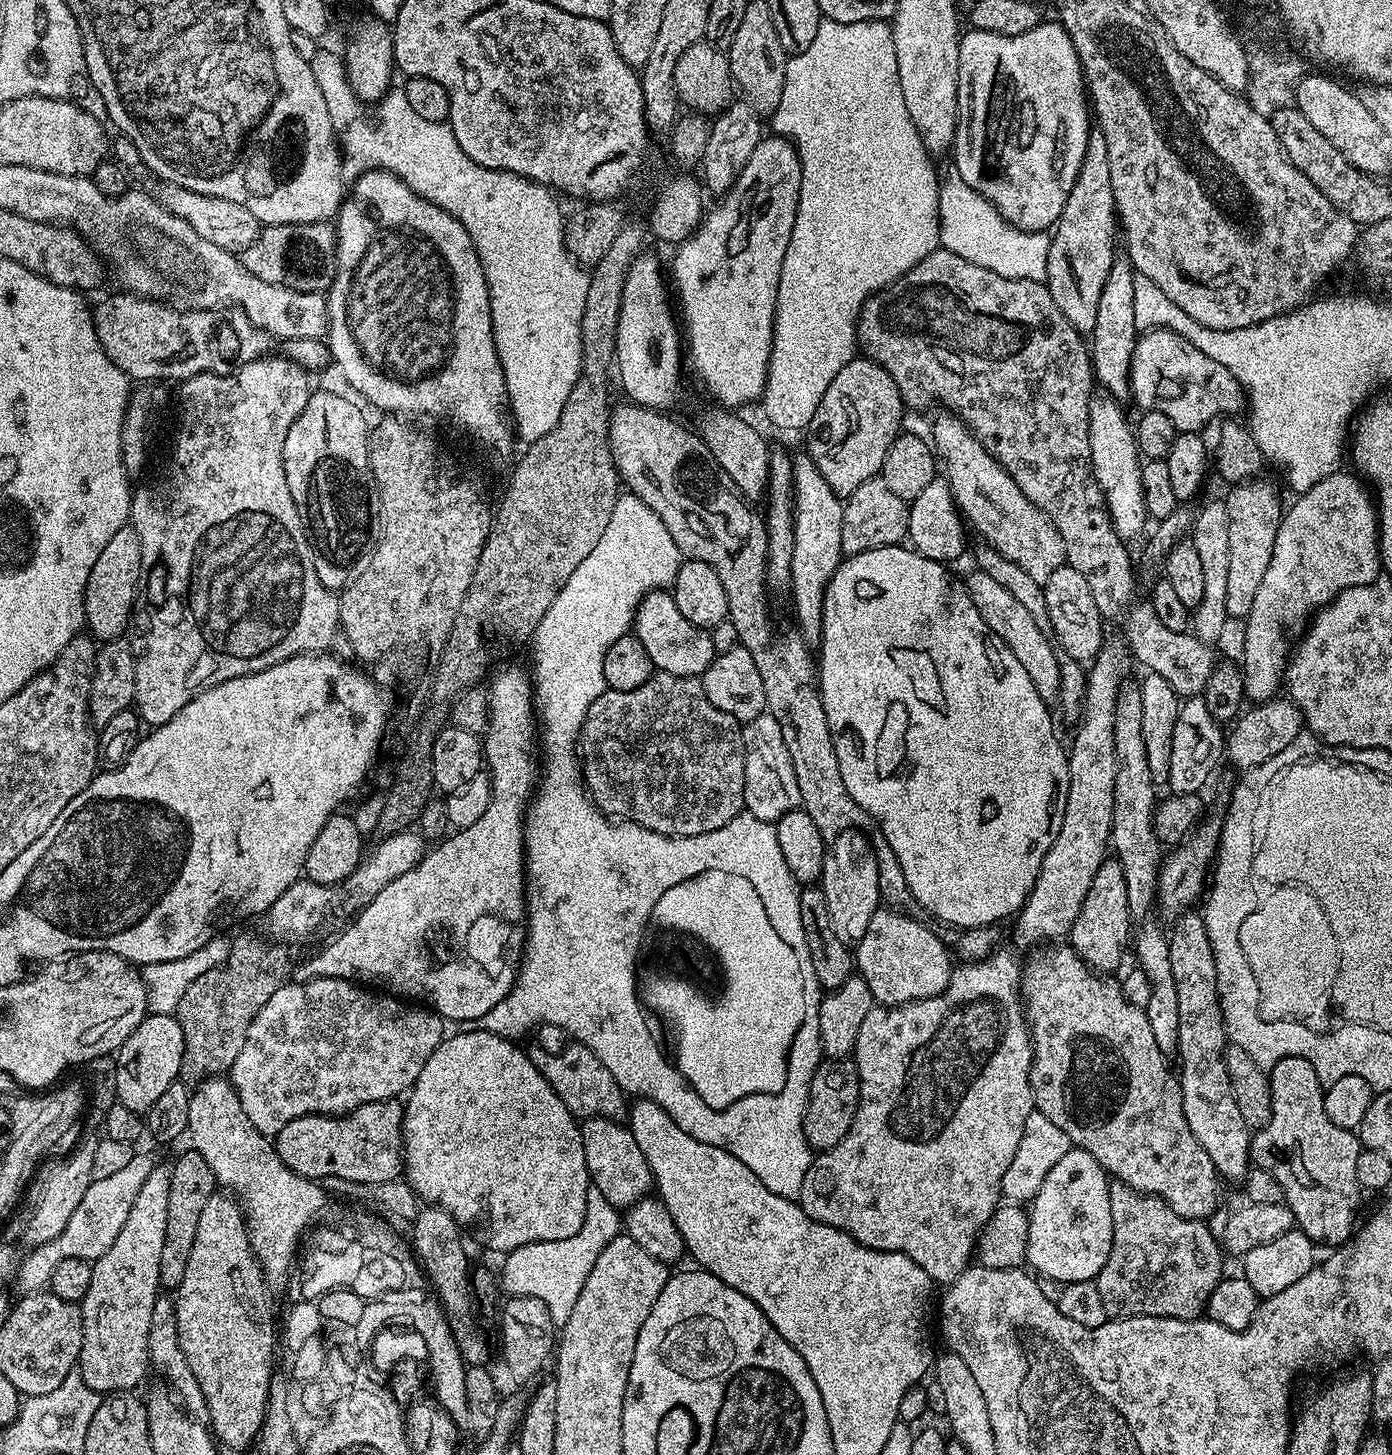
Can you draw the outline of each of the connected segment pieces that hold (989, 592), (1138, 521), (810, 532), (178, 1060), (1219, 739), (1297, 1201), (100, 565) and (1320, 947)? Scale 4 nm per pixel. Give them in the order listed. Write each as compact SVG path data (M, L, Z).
M980 569L972 572L969 580L966 580L966 587L986 626L990 626L990 630L994 630L994 634L998 634L1006 646L1010 646L1010 654L1022 662L1026 674L1030 674L1030 682L1034 682L1034 690L1038 690L1041 698L1045 702L1059 701L1061 657L1045 629L1040 628L1038 622L1034 622L1034 618L1022 607L1022 602L1015 600L990 574Z
M1107 394L1093 395L1090 402L1090 458L1100 493L1108 507L1116 533L1125 542L1131 541L1144 528L1144 520L1149 519L1142 494L1142 457L1136 446L1133 425L1124 417L1121 401Z
M806 454L792 456L792 512L794 514L794 558L790 558L790 578L792 587L792 612L796 615L794 626L799 629L802 638L809 646L819 646L822 642L822 610L826 586L830 586L830 578L838 570L841 559L844 556L842 550L842 514L844 513L844 500L822 478L818 466Z
M148 1014L115 1053L116 1098L126 1110L146 1114L171 1084L177 1083L184 1057L182 1026L175 1015Z
M1203 695L1187 697L1178 710L1178 722L1174 722L1174 746L1170 749L1170 774L1167 787L1176 794L1199 793L1208 780L1212 768L1222 764L1226 752L1226 732L1214 714L1210 714Z
M1282 1058L1282 1062L1270 1069L1268 1081L1272 1091L1272 1113L1268 1125L1252 1136L1251 1163L1278 1178L1278 1186L1282 1186L1288 1209L1296 1214L1296 1228L1311 1236L1313 1245L1343 1245L1344 1236L1351 1237L1357 1227L1352 1211L1359 1206L1362 1195L1356 1177L1358 1154L1362 1151L1359 1135L1353 1129L1334 1126L1334 1122L1326 1118L1325 1085L1321 1084L1318 1074L1314 1074L1314 1066L1310 1066L1306 1058Z
M125 526L106 542L84 591L84 622L87 631L97 641L121 639L129 631L132 619L132 603L136 600L136 589L140 586L142 570L142 546L138 534L130 526Z
M1276 892L1268 904L1261 904L1259 911L1248 916L1238 942L1242 942L1242 954L1246 954L1246 962L1250 962L1250 970L1254 970L1258 981L1263 1020L1272 1016L1308 1016L1309 1021L1324 1012L1324 996L1328 996L1328 984L1336 976L1336 944L1332 944L1332 932L1328 932L1328 924L1324 924L1324 916L1320 916L1312 896L1304 896L1304 892Z

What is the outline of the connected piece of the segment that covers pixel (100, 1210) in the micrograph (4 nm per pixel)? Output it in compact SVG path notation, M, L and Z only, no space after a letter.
M134 1154L122 1170L109 1174L107 1178L93 1180L86 1190L86 1195L82 1197L82 1202L78 1202L77 1208L74 1209L74 1214L70 1214L70 1222L66 1222L66 1230L62 1230L62 1234L58 1234L50 1242L31 1249L27 1253L29 1256L21 1262L20 1284L24 1290L43 1289L50 1274L54 1274L55 1268L58 1267L58 1262L66 1258L82 1258L94 1262L99 1256L106 1254L106 1250L114 1246L114 1238L118 1238L152 1167L154 1160L150 1157Z

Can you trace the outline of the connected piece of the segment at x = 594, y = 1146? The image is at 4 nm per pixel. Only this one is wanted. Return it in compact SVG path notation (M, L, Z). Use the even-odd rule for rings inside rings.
M590 1116L580 1124L580 1133L591 1187L602 1190L602 1198L606 1198L606 1202L610 1202L617 1210L627 1210L631 1204L653 1191L653 1173L627 1126L601 1116Z

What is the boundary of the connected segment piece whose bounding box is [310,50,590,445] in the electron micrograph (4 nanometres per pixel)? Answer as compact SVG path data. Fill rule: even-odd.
M317 50L310 63L312 65L312 73L314 74L314 82L318 82L318 86L322 90L322 99L326 101L326 110L330 114L330 122L336 131L336 139L340 141L340 150L342 153L340 169L345 181L355 182L364 172L375 172L377 170L392 172L400 178L402 183L410 186L410 190L414 194L418 194L423 200L428 200L434 206L438 206L450 213L462 224L466 230L466 234L472 239L472 245L476 247L476 253L484 271L484 278L488 283L492 337L494 338L494 346L500 359L500 365L504 371L506 404L510 409L510 420L514 425L515 435L519 439L521 436L524 439L523 443L525 445L530 445L538 438L550 434L550 430L554 430L558 418L562 418L562 406L566 406L566 398L570 398L570 390L574 390L574 382L580 380L580 367L582 366L582 338L580 337L582 334L582 309L586 306L586 290L588 289L590 279L589 273L581 265L577 264L566 250L566 246L564 245L564 222L566 216L565 213L560 213L560 204L555 200L557 197L547 187L535 184L532 180L527 180L525 176L516 176L513 172L499 172L493 168L478 166L478 162L466 158L466 154L462 154L462 146L458 146L458 138L454 138L451 127L447 123L430 122L423 119L421 115L414 114L403 90L390 90L385 94L383 100L379 101L378 106L373 107L376 109L372 113L368 113L364 109L367 108L365 101L358 99L354 94L354 90L348 81L346 70L344 69L344 61L337 53L335 56L332 52Z

